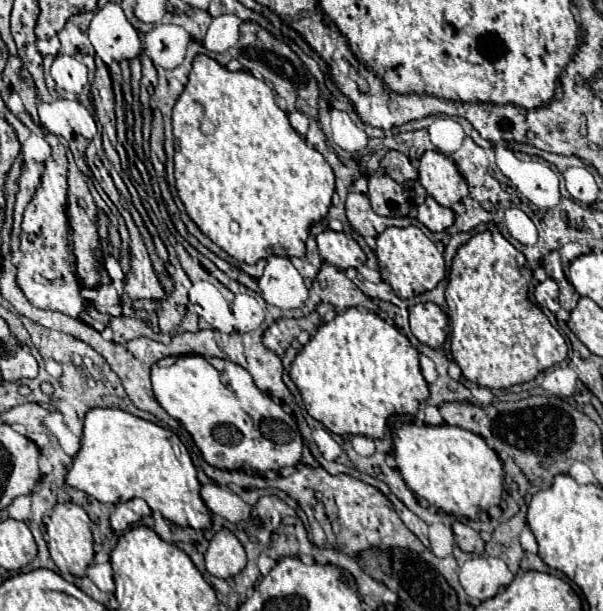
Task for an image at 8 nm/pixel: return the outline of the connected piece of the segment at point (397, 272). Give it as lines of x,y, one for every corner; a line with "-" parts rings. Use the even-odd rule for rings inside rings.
417,226
387,228
377,236
375,248
381,278
393,288
399,298
413,298
433,290
445,278
445,260
437,246

